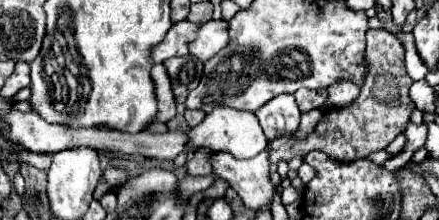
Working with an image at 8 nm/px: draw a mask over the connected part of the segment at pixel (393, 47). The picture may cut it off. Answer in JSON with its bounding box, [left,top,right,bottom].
[269,29,415,163]

